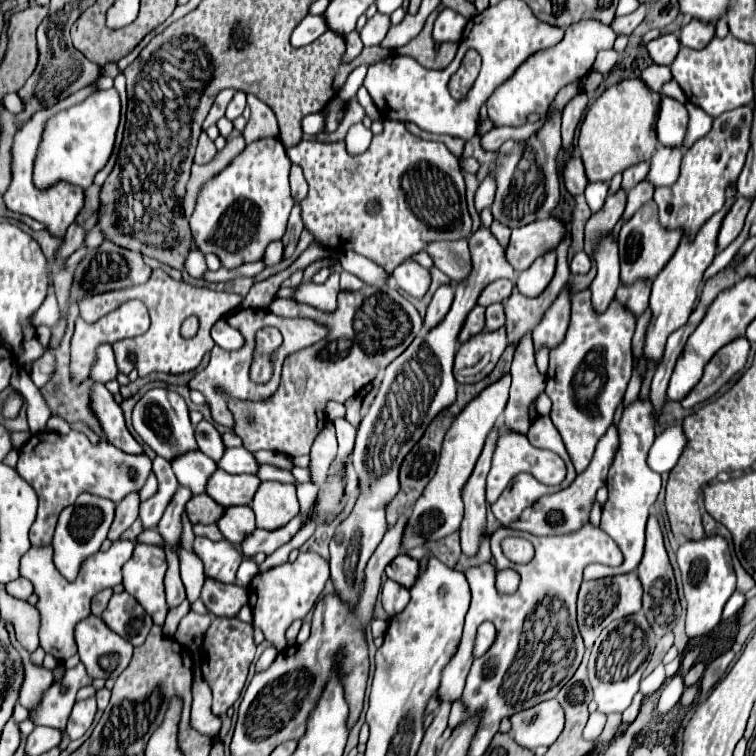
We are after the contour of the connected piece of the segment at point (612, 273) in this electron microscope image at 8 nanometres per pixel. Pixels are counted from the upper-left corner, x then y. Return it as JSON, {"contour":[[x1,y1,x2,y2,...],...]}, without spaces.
{"contour":[[609,234,595,252,597,260,597,276,593,278,591,302,595,312,605,312,615,298,615,290,619,288,619,254,617,254,617,240]]}

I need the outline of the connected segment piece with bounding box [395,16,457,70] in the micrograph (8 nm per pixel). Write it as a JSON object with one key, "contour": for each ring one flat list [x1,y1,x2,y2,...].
{"contour":[[431,16,425,22,425,28,421,30,421,34,411,40,407,46,395,50,395,54,399,56,411,56,415,58,423,68,431,68,431,70,441,70,447,68,447,64,453,60,453,56,457,52,457,44,455,42,443,42,443,44,435,44,433,36,433,20]]}

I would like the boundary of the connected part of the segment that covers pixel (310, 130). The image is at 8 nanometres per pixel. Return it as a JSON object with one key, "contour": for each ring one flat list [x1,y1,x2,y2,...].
{"contour":[[319,112,319,114,311,114,303,120,303,132,305,134,311,134,311,136,317,136,321,132,325,132,325,112]]}

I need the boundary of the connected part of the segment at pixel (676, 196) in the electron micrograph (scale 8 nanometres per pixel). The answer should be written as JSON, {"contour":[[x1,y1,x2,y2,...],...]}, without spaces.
{"contour":[[751,106,735,108,717,116,711,132,699,138,683,154,679,180,669,188,655,188,653,200,657,202,659,222,665,230,681,230,683,238,693,240,697,230,725,206,725,192,729,186,735,186,747,158,747,148,751,148,751,120]]}

